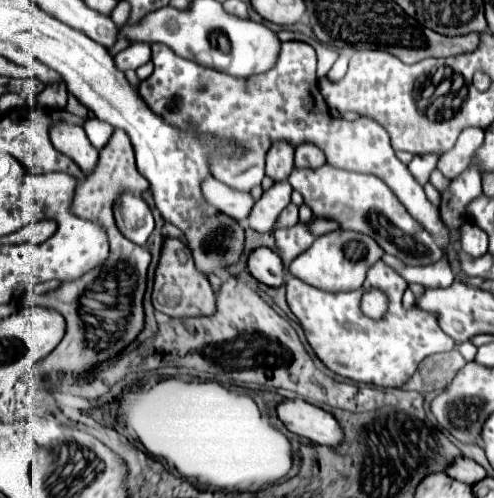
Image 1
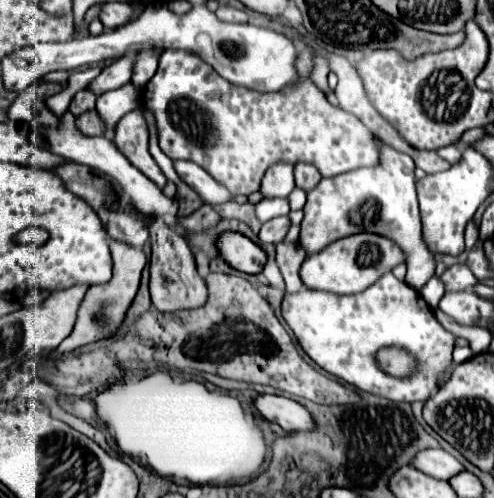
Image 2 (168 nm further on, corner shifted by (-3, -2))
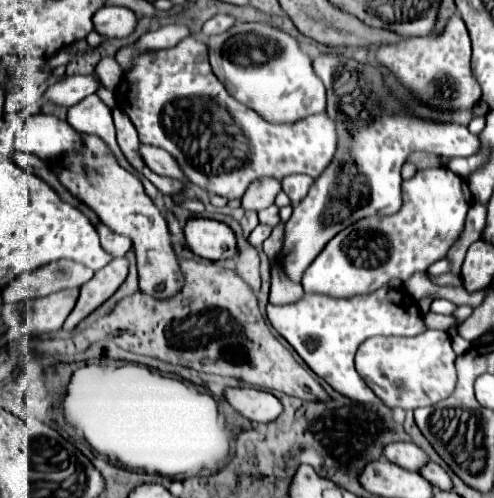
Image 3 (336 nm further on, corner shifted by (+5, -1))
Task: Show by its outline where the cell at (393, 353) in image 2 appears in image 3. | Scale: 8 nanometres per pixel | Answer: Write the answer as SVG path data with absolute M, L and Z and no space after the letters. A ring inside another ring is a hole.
M426 330L416 338L368 338L356 352L356 370L386 406L416 410L420 406L436 404L452 394L456 384L454 360L456 354L448 332Z

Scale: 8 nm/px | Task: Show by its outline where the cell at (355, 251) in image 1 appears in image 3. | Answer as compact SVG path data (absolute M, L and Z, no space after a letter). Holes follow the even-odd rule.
M436 168L436 170L418 170L414 178L402 182L402 198L404 206L400 214L394 214L392 218L364 218L328 242L328 246L316 256L316 262L312 262L304 276L302 276L302 286L304 292L314 292L314 294L328 294L328 296L338 296L338 298L350 298L356 294L368 294L372 290L378 290L380 286L388 284L392 278L408 278L408 274L416 270L428 270L430 264L436 260L446 258L448 250L454 246L454 242L460 238L464 230L464 220L466 212L472 204L472 194L464 178L458 174L450 172L448 168Z

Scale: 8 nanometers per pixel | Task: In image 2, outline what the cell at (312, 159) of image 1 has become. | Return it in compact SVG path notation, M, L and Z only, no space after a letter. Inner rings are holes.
M298 163L294 167L294 179L296 179L296 187L310 191L312 187L316 187L316 183L320 183L322 175L316 171L316 167L312 167L308 163Z

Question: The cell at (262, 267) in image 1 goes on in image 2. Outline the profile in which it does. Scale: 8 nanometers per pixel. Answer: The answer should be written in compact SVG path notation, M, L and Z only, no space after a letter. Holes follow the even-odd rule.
M224 231L216 239L216 249L230 267L242 273L260 273L264 269L266 253L242 233Z

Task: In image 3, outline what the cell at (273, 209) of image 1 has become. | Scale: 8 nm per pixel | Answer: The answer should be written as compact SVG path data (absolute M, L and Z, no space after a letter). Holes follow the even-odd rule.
M268 206L264 210L258 212L258 218L262 224L270 224L270 226L276 226L280 222L280 216L278 216L278 208L276 206Z

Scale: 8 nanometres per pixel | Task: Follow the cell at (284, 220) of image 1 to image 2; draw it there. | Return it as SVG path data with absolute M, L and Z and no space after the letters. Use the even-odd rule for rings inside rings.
M276 217L276 219L270 219L262 225L260 229L260 241L262 243L272 243L272 245L278 245L280 241L284 241L286 233L288 233L288 227L290 227L290 219L288 217Z

